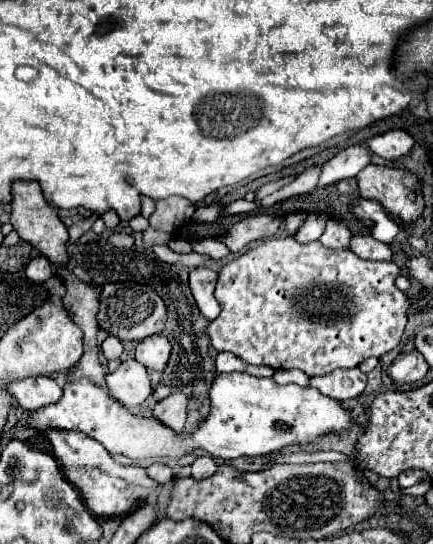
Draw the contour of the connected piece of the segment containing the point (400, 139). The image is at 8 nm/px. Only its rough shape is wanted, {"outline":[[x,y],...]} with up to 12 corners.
{"outline":[[386,131],[368,139],[382,159],[396,161],[410,153],[414,139],[406,131]]}

